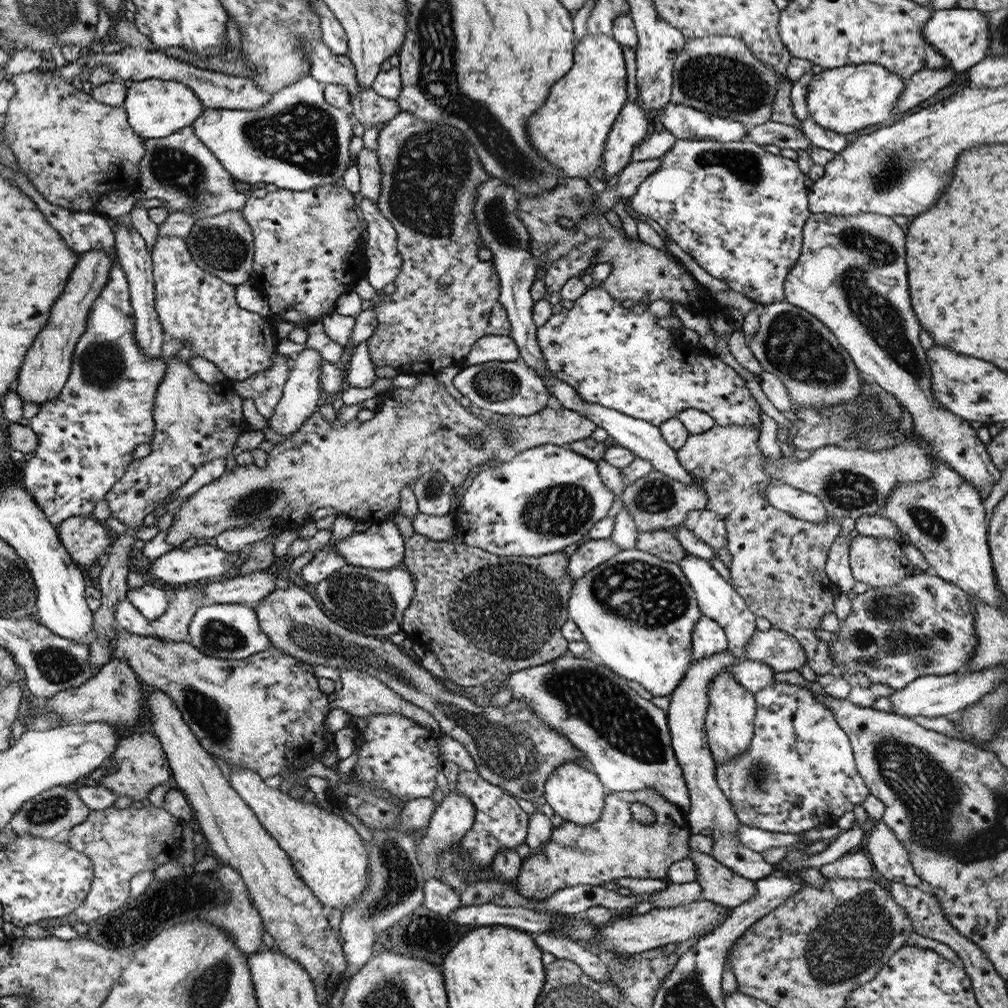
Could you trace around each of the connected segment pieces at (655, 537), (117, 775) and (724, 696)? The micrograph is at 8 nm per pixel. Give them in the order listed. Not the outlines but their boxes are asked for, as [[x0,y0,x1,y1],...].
[[635,530,686,564],[99,732,172,801],[705,668,756,766]]

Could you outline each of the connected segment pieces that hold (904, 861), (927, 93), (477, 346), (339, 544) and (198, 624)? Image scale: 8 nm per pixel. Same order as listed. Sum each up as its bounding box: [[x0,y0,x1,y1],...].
[[866,819,925,888],[894,68,956,113],[462,335,520,365],[330,520,405,570],[188,603,272,660]]

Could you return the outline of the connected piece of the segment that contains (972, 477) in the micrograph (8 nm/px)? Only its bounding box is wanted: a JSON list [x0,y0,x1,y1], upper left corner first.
[784,212,1001,496]

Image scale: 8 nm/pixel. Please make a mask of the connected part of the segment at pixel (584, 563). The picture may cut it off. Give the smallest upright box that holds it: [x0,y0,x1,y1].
[568,538,620,583]

